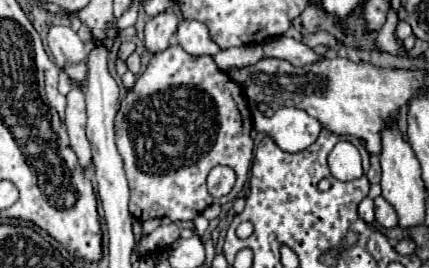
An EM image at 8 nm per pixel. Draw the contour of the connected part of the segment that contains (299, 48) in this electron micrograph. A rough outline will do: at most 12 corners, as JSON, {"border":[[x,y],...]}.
{"border":[[290,36],[262,44],[266,56],[294,66],[322,60],[312,48]]}

